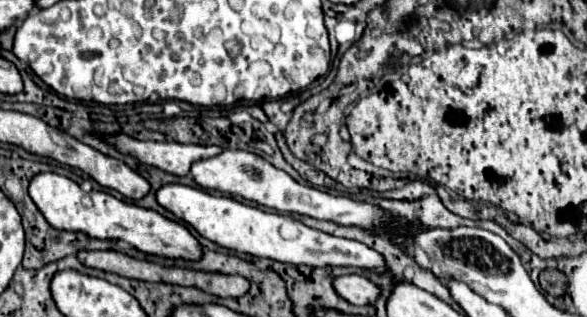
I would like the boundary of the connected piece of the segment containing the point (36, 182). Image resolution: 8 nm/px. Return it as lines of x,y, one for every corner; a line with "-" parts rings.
37,173
31,179
29,195
33,203
37,205
37,209
43,213
43,217
47,219
47,223
55,229
81,231
97,239
123,239
147,255
161,255
161,257
171,257
171,259
181,257
181,259
191,259
191,261
201,257
197,239
181,223
175,223
159,215
157,211
121,201
105,191
85,193
69,177
63,177
57,173

